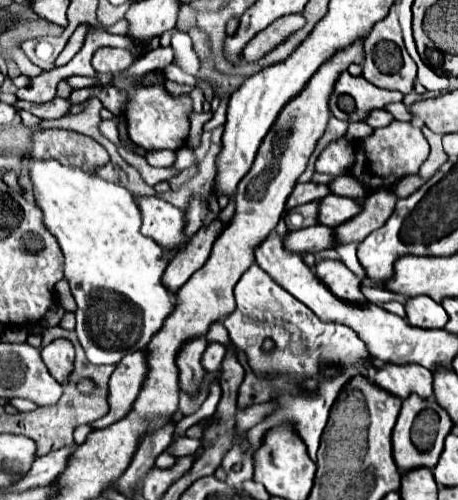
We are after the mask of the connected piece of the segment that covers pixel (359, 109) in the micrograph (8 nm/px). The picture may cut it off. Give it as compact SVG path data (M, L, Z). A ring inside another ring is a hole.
M344 71L334 87L334 97L330 103L330 109L334 113L334 117L344 119L344 121L364 121L370 111L374 109L382 109L388 103L398 103L402 101L402 93L398 91L386 91L386 89L378 89L376 85L368 83L364 77L352 77L348 71ZM340 95L350 95L356 101L356 111L354 113L344 113L338 109L336 99Z

